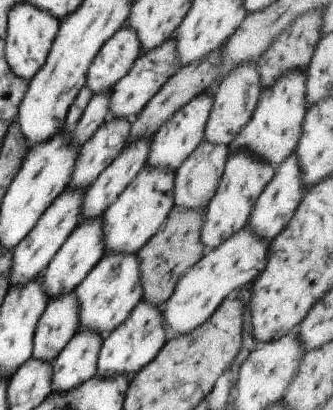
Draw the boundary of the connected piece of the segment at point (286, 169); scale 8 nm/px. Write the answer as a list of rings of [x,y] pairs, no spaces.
[[[292,152],[275,167],[270,182],[268,182],[264,190],[258,195],[250,211],[246,228],[256,233],[259,237],[262,237],[266,242],[270,242],[286,226],[289,218],[294,214],[303,192],[304,188],[301,184],[299,162],[297,161],[296,154]]]

